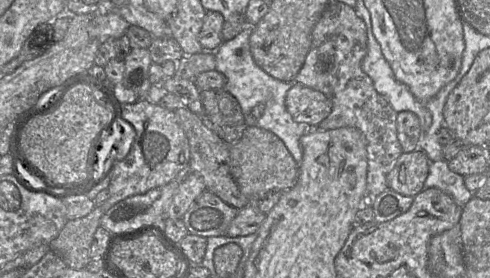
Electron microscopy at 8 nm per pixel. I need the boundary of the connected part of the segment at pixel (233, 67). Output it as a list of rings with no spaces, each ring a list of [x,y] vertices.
[[[247,26],[233,39],[223,42],[215,51],[216,69],[226,78],[224,90],[230,93],[239,102],[244,116],[249,116],[253,107],[258,104],[265,105],[265,112],[261,118],[257,120],[257,126],[261,129],[271,131],[278,136],[285,144],[289,153],[299,165],[303,158],[303,150],[300,143],[300,138],[307,132],[311,132],[313,128],[305,123],[294,121],[287,111],[285,98],[287,92],[294,85],[293,81],[283,82],[273,78],[260,68],[254,61],[249,38],[253,27]]]

